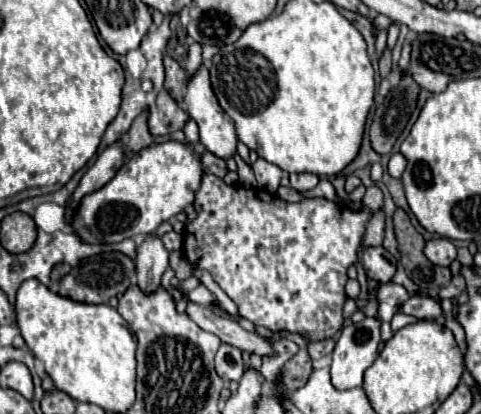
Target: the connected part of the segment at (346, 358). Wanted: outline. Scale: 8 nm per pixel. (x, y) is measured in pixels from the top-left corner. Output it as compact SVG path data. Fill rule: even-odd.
M365 318L359 324L351 322L341 330L331 362L331 382L337 390L349 390L363 384L363 372L375 362L379 342L379 318Z

